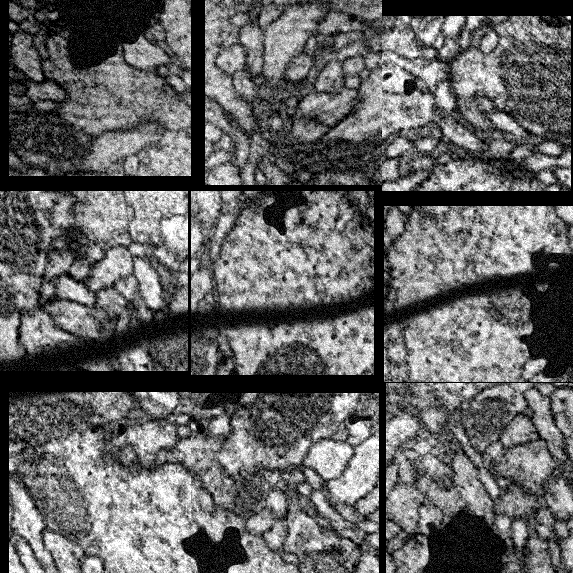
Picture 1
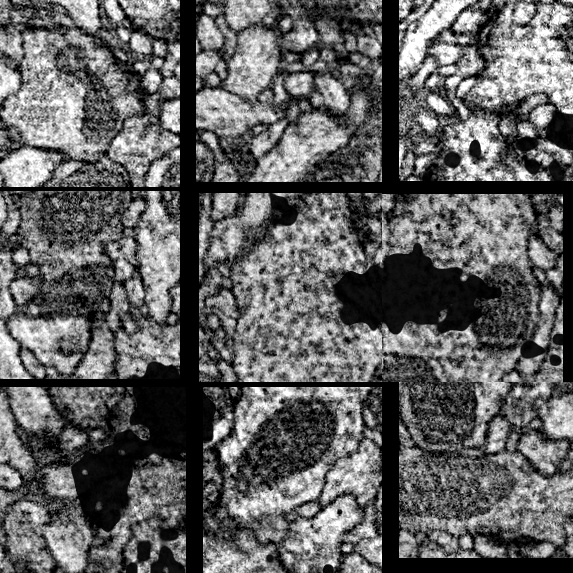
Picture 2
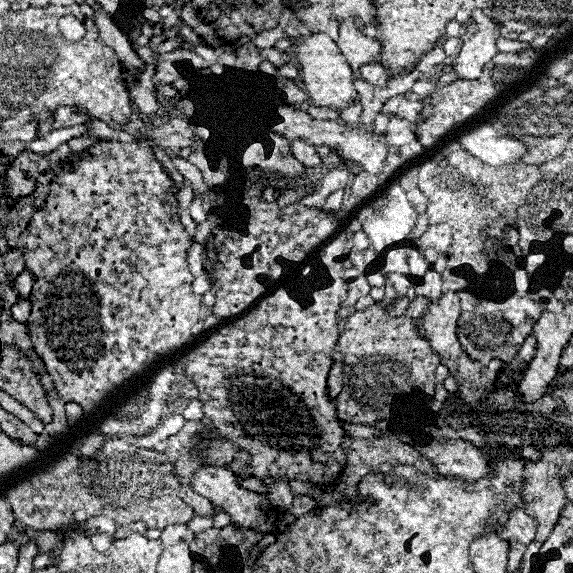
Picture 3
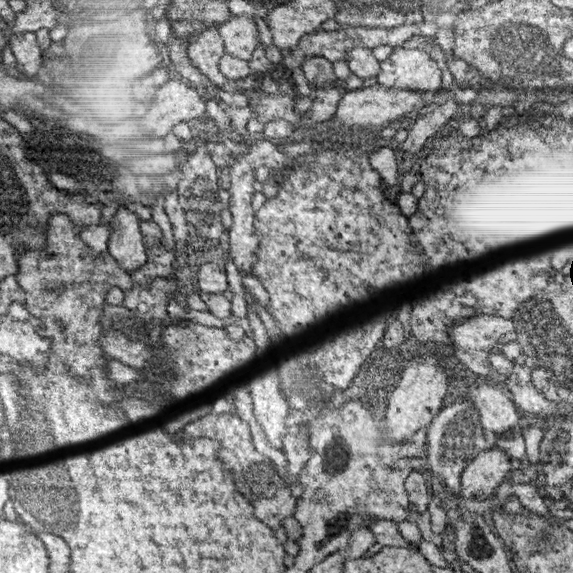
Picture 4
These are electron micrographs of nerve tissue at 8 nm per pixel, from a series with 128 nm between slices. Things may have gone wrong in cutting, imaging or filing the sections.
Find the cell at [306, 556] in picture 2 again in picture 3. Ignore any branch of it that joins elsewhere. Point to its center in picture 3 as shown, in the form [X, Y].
[249, 511]

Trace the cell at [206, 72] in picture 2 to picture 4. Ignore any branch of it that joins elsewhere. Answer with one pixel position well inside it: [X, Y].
[239, 35]

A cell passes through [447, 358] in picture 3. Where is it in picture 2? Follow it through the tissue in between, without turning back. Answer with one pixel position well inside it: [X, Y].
[84, 404]

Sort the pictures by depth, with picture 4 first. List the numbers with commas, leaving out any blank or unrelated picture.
4, 1, 3, 2

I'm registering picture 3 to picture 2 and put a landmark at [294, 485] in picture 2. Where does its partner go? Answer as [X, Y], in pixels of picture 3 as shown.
[279, 467]

